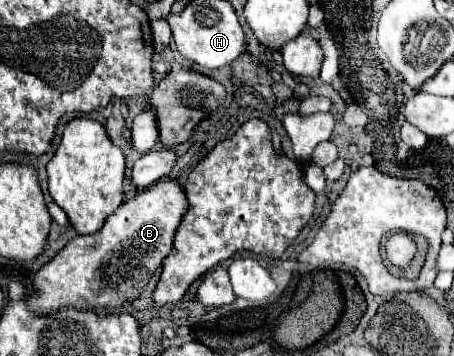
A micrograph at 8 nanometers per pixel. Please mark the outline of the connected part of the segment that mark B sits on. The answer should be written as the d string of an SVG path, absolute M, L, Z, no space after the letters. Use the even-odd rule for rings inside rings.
M161 179L147 191L137 193L133 199L125 201L117 211L113 211L107 217L105 225L99 231L91 235L77 235L35 273L35 293L31 295L29 301L33 311L45 315L55 309L63 309L67 305L79 309L115 309L121 303L127 303L133 297L137 297L143 291L147 277L155 273L155 269L171 251L175 227L179 225L179 219L183 217L185 209L187 199L183 195L183 189L169 179Z

